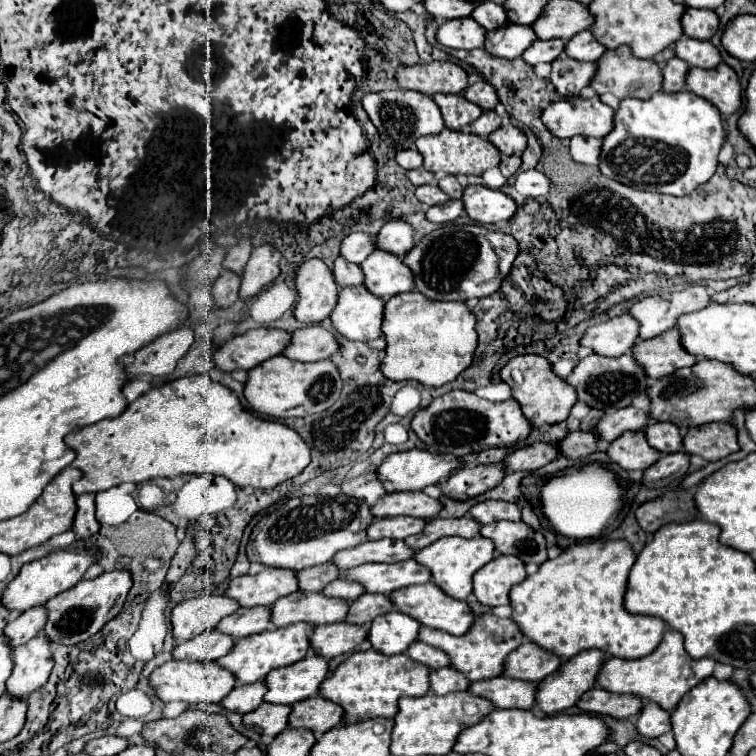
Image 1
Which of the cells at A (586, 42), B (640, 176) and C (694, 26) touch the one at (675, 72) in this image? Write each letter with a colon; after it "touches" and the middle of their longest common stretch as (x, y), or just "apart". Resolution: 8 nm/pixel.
A: apart
B: touches (674, 92)
C: apart

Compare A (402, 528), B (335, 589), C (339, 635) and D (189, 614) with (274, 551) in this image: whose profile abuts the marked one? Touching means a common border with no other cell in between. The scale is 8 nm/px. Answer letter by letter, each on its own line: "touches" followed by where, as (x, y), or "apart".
A: touches (366, 528)
B: apart
C: apart
D: apart

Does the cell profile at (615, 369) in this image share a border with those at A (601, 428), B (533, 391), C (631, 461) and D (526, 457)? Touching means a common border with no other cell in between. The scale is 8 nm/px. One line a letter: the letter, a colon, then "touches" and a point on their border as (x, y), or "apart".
A: touches (617, 408)
B: touches (573, 387)
C: apart
D: apart

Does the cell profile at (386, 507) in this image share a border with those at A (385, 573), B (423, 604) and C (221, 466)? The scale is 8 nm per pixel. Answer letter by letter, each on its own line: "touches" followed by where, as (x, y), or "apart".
A: apart
B: apart
C: apart

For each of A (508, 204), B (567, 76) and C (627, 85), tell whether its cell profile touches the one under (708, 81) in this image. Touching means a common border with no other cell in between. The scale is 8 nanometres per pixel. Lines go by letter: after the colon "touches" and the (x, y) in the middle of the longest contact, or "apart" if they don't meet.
A: apart
B: apart
C: apart

